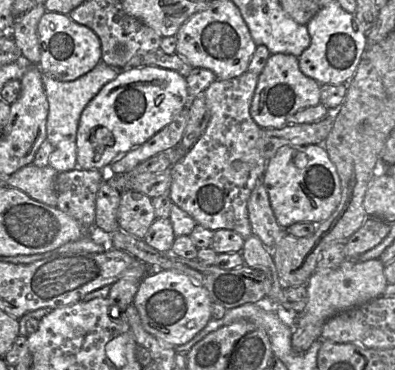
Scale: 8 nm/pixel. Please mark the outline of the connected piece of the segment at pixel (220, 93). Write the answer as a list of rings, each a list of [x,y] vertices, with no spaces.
[[[246,71],[232,79],[217,79],[203,92],[210,118],[199,140],[170,168],[172,202],[188,213],[198,225],[212,231],[228,229],[244,239],[253,234],[248,214],[248,200],[256,184],[262,181],[268,160],[257,148],[262,128],[253,120],[250,107],[259,75]]]

